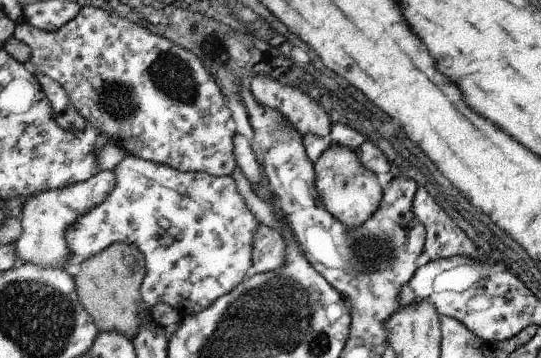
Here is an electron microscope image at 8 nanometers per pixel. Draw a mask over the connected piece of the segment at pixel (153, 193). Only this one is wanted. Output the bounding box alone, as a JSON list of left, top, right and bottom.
[67,155,260,317]

